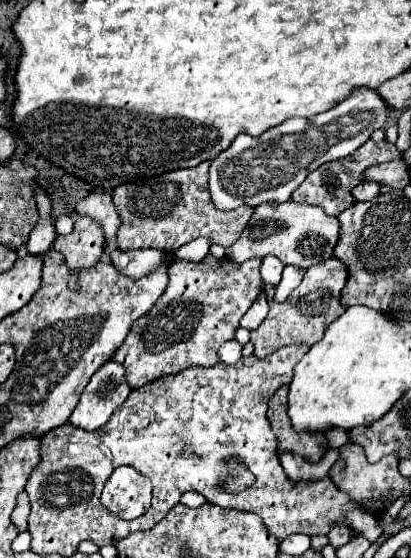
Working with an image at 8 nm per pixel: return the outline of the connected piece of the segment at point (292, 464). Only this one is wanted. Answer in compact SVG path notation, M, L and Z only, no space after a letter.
M329 448L323 462L317 462L317 464L305 462L301 456L297 456L293 452L283 452L279 456L279 460L281 460L283 468L287 470L287 474L291 474L293 480L317 480L317 478L325 478L329 474L337 456L339 456L339 450Z

